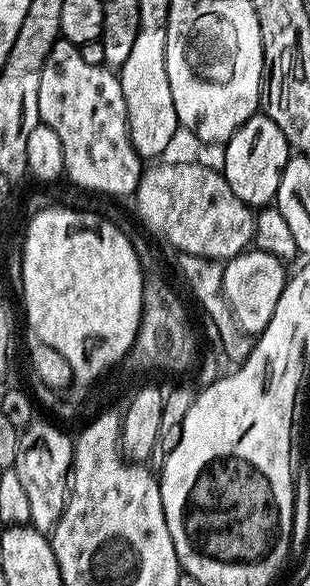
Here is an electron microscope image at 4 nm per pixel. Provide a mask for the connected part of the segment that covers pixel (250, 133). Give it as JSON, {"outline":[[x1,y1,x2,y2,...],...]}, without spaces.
{"outline":[[264,112,253,114,236,133,224,144,226,150,222,154,220,171,228,180,228,188,244,205,251,208,265,208,274,201,280,188,280,176,284,176,284,164,288,164,292,153,290,142,276,128,276,120,272,120]]}

